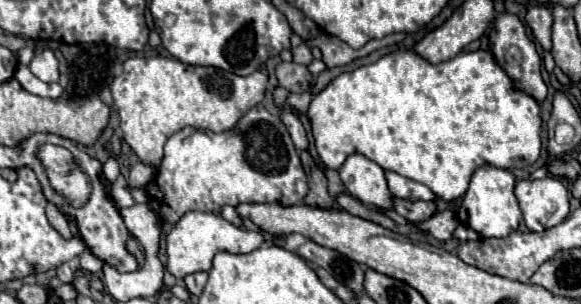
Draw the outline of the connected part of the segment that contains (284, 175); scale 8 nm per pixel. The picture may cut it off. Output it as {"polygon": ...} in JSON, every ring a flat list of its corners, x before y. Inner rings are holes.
{"polygon":[[263,106,251,108,241,120,221,134,183,128,167,144,161,164,155,168,157,180,147,184,149,208,161,218,165,234,189,210,221,212,223,206,239,204,281,204,299,206,307,194,307,178,299,152,281,120]]}

